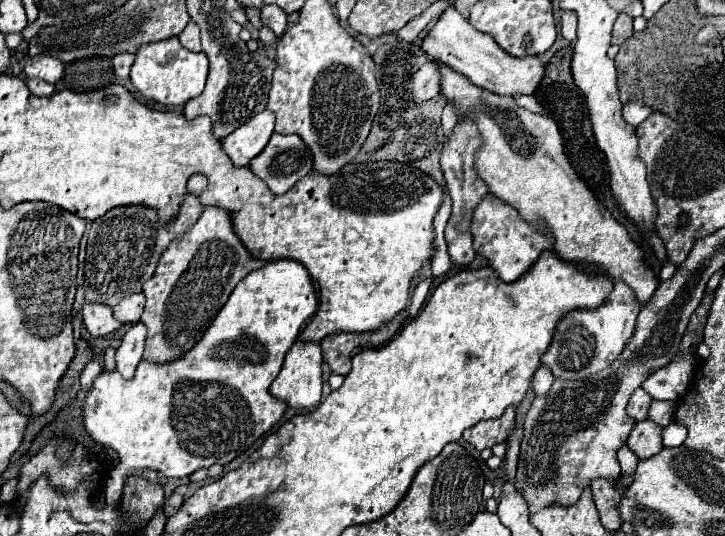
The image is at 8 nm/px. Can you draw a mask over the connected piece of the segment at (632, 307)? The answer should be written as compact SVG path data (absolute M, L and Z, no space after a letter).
M613 281L615 289L607 301L595 311L573 311L557 325L549 353L543 355L543 367L551 369L555 379L581 379L595 375L607 367L623 353L625 345L635 333L635 321L643 305L631 287L621 281Z

